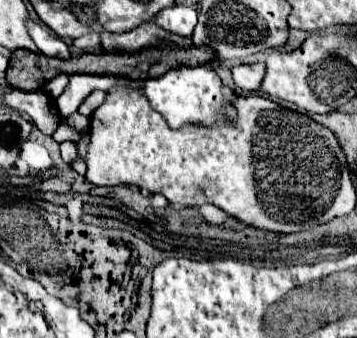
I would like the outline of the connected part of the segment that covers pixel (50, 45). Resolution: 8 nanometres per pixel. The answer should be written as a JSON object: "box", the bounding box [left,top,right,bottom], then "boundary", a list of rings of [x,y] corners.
{"box":[26,19,70,59],"boundary":[[[28,19],[26,21],[26,27],[28,27],[28,33],[30,37],[34,39],[34,43],[38,45],[38,49],[48,55],[48,57],[60,57],[60,59],[66,59],[70,57],[70,51],[68,51],[68,45],[64,39],[56,37],[48,27],[42,27],[40,23]]]}

